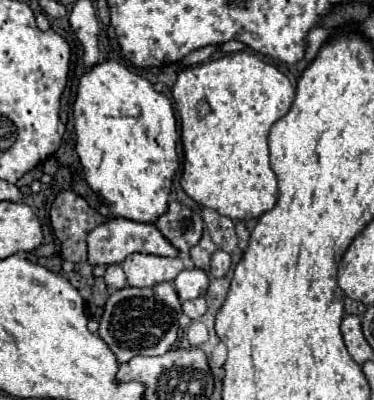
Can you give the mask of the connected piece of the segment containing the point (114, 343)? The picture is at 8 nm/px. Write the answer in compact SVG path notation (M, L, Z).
M160 283L148 289L124 287L108 297L98 333L114 351L118 363L126 363L136 355L164 355L176 343L180 313L180 299L172 283Z

